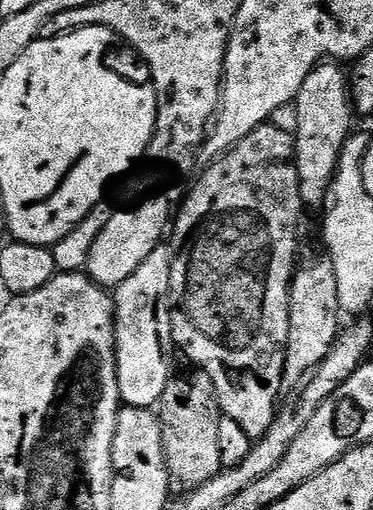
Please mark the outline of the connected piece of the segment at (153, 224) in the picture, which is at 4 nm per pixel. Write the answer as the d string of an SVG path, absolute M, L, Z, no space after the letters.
M155 197L140 201L134 208L116 209L109 224L105 224L104 230L101 231L101 236L97 236L89 252L85 273L98 286L114 288L129 280L129 276L133 276L133 272L141 268L145 256L149 256L149 252L153 252L155 247L164 241L163 233L166 230L168 233L169 223L173 218L173 206L171 210L169 199Z

